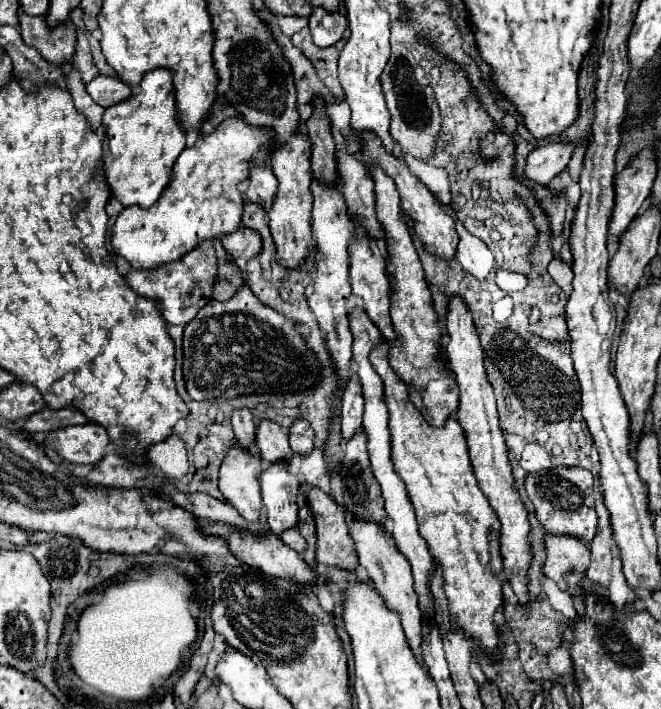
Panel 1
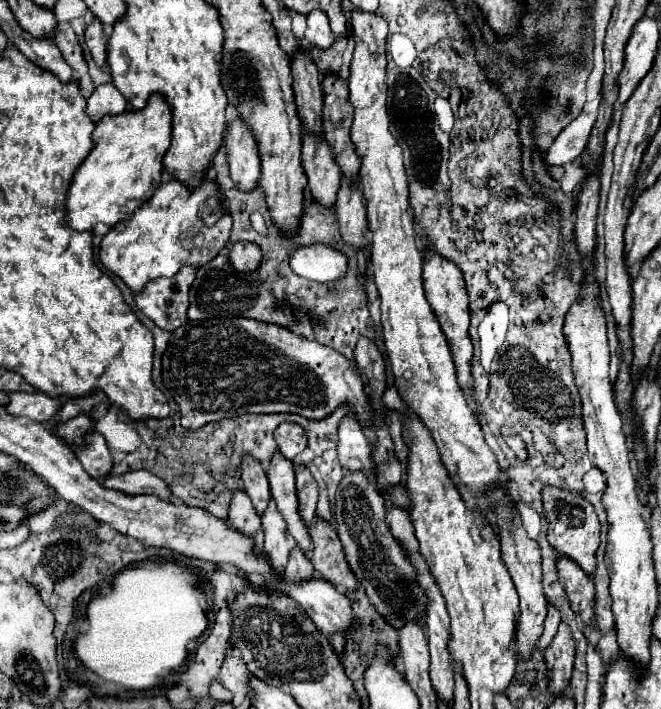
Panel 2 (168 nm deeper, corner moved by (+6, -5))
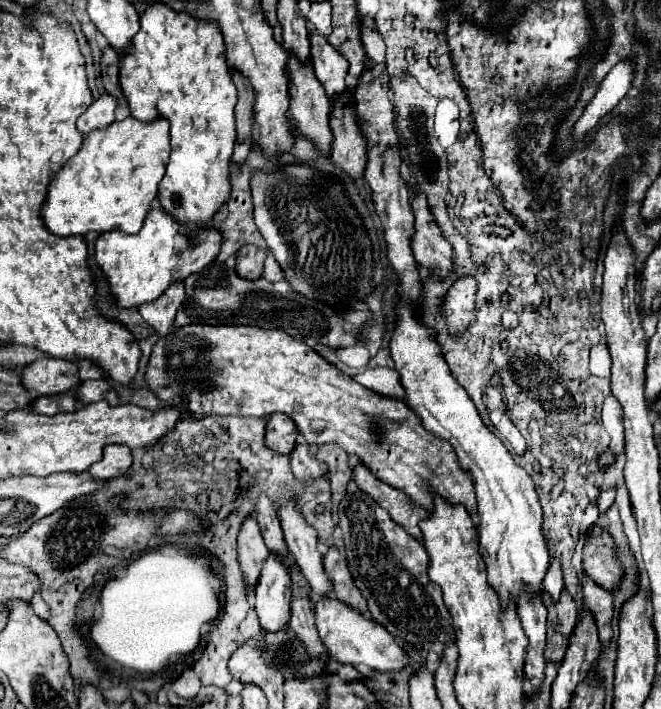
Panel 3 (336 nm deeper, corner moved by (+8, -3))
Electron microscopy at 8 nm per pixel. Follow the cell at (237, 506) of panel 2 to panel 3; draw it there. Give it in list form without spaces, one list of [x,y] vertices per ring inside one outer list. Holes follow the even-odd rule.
[[[252,516],[246,518],[238,536],[238,562],[242,568],[246,590],[254,590],[254,584],[258,584],[258,576],[262,572],[262,560],[268,554],[270,552],[262,540],[262,534],[258,532],[256,520]]]

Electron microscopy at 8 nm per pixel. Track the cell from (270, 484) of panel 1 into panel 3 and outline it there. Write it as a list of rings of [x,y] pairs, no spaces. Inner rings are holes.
[[[270,554],[264,562],[256,586],[256,612],[264,632],[278,632],[290,622],[290,574],[278,556]]]

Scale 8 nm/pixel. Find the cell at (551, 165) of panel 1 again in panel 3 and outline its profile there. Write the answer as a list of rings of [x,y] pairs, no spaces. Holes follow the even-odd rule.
[[[630,58],[622,60],[618,66],[610,70],[610,74],[602,80],[594,100],[586,106],[584,114],[576,122],[576,128],[574,128],[576,138],[582,138],[584,134],[588,134],[598,124],[598,120],[606,116],[626,96],[632,82],[632,72],[634,72],[634,62]]]

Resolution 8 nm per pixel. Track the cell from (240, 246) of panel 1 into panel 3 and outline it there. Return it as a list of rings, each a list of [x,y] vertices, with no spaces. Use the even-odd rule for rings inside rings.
[[[242,246],[242,250],[236,254],[236,272],[238,276],[246,280],[258,280],[264,270],[264,260],[266,260],[266,250],[258,246]]]

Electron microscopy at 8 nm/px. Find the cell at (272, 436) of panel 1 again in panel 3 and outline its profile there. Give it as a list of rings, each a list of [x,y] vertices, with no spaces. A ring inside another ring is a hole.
[[[292,502],[284,504],[278,510],[278,516],[282,522],[284,540],[288,544],[288,550],[292,552],[296,564],[302,568],[302,574],[306,576],[306,580],[310,580],[312,594],[330,596],[332,584],[322,568],[322,554],[318,550],[316,530],[310,524],[306,524],[304,516],[296,510]]]

